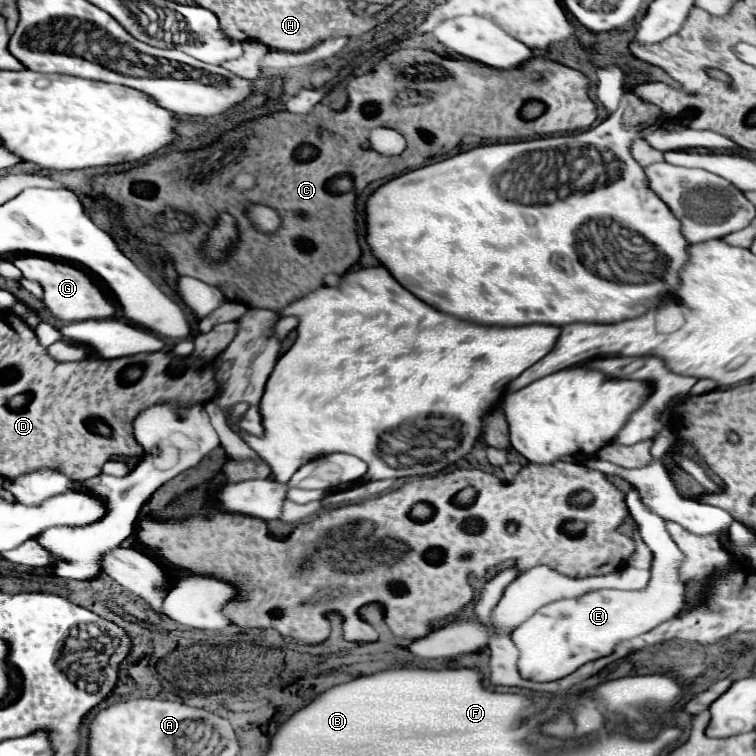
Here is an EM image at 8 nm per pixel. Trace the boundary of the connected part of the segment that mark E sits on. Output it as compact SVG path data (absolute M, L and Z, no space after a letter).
M644 507L642 513L638 515L638 527L640 527L640 537L642 541L650 547L654 559L652 559L652 579L648 583L646 589L642 591L592 591L586 593L578 599L566 599L566 601L558 601L552 603L544 609L540 609L540 613L536 613L532 619L528 619L526 623L522 623L516 631L514 631L514 643L520 649L520 675L524 679L530 681L540 681L540 683L548 683L548 681L558 681L568 677L570 673L578 671L582 665L596 661L600 657L610 655L618 643L622 643L624 639L632 639L638 637L654 627L658 627L664 621L670 621L674 617L678 617L678 613L686 613L686 609L690 609L692 605L692 583L680 577L680 567L684 563L684 553L678 549L678 545L672 541L670 533L666 531L666 519L660 517L658 513L654 513L652 509Z

